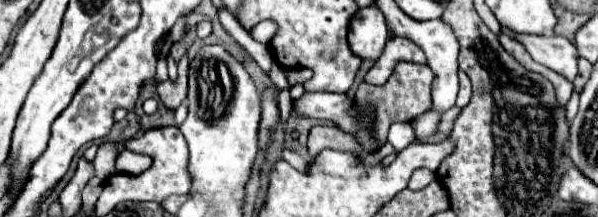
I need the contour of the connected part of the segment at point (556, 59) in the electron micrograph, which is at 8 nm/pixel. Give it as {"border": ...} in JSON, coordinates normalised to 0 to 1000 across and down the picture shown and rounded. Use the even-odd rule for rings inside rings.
{"border":[[[838,120],[838,157],[858,166],[861,184],[871,184],[878,203],[878,230],[888,249],[888,267],[935,341],[941,341],[952,378],[958,378],[965,350],[965,221],[941,166],[885,166],[885,157],[865,157],[844,120]]]}

